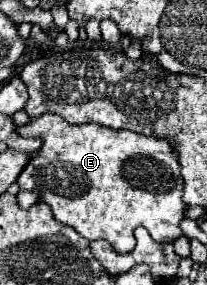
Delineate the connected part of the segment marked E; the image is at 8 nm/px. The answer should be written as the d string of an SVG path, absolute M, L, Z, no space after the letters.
M59 115L35 117L17 127L17 135L41 139L41 147L23 167L21 175L17 177L17 185L21 191L37 191L39 201L51 207L53 217L59 223L73 227L85 239L105 239L119 253L129 253L133 251L133 231L139 225L147 227L157 243L171 243L183 235L179 221L183 219L187 205L181 201L181 167L177 165L177 157L173 157L173 151L165 139L147 137L133 131L113 131L95 123L71 125Z

